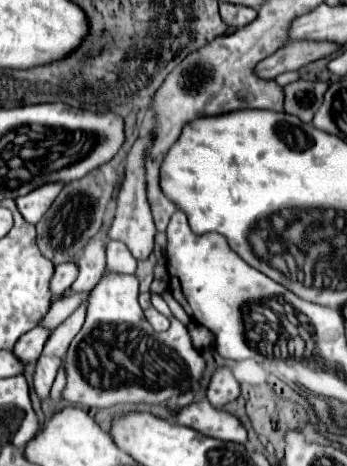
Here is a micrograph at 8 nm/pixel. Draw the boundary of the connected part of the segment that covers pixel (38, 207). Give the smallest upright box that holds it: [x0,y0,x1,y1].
[16,183,64,225]

